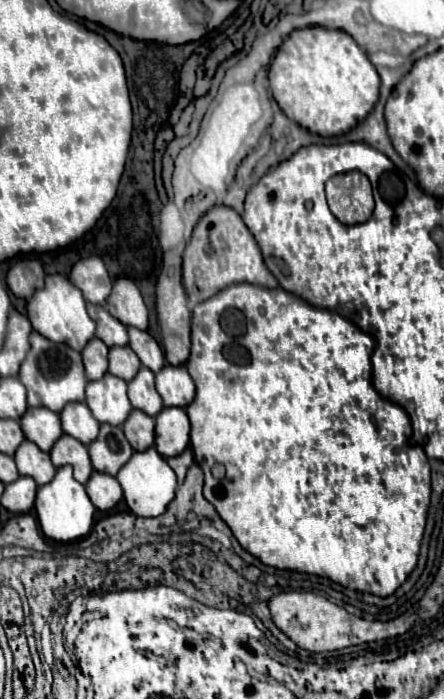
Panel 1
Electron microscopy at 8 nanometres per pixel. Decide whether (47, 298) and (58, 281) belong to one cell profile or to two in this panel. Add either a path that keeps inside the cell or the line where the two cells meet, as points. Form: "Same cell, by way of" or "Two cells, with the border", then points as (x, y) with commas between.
Same cell, by way of (55, 290)

